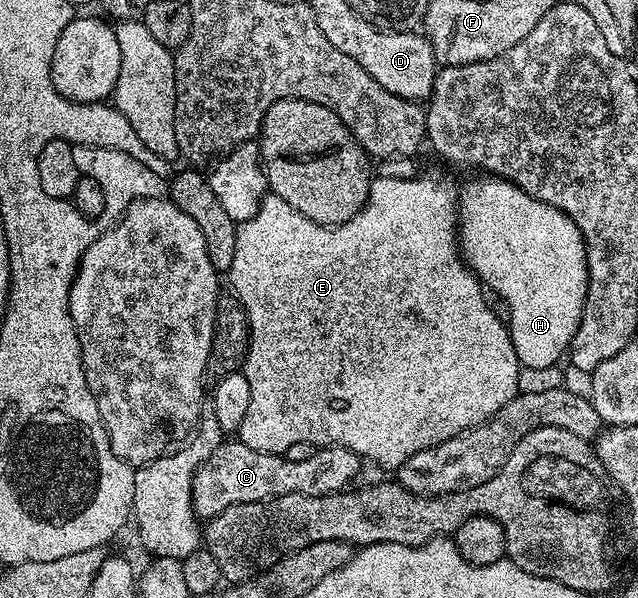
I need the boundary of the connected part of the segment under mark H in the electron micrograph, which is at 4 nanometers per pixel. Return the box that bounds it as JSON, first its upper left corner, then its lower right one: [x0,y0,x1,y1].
[458,176,588,368]

